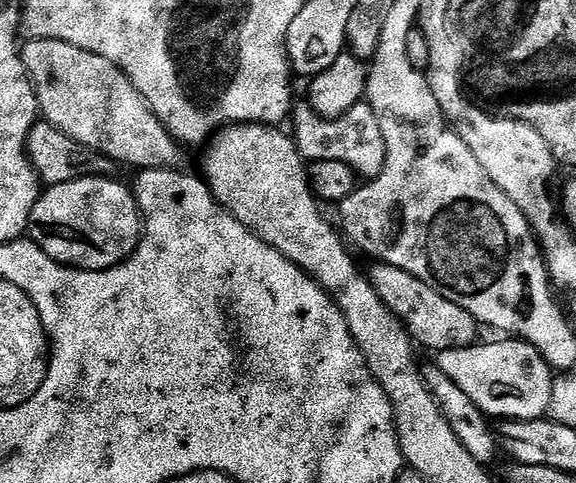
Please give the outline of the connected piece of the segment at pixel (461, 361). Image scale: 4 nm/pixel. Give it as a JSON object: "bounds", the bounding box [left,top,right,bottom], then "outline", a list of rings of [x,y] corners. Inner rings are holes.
{"bounds":[436,337,555,421],"outline":[[[517,337],[503,340],[503,343],[478,341],[469,347],[439,351],[436,366],[444,369],[444,373],[448,373],[448,377],[452,377],[452,381],[456,381],[456,385],[460,385],[468,397],[472,397],[472,401],[487,417],[498,421],[543,418],[552,401],[555,372],[530,343]]]}

